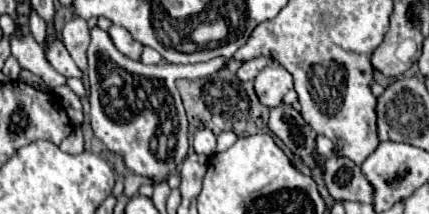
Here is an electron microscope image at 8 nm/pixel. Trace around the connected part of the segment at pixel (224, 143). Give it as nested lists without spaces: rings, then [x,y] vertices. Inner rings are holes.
[[[221,132],[221,134],[217,136],[217,148],[215,148],[215,154],[227,150],[235,140],[237,140],[237,136],[235,136],[233,132]]]

